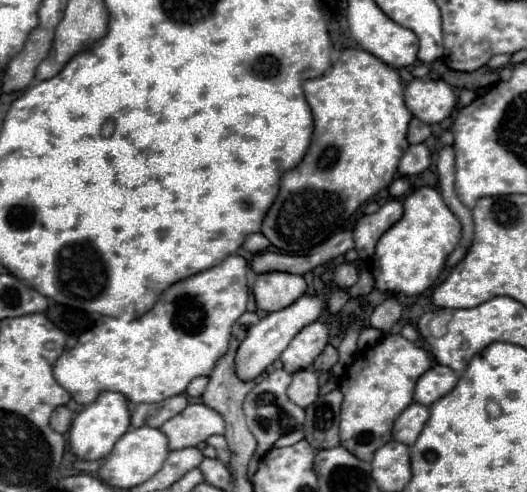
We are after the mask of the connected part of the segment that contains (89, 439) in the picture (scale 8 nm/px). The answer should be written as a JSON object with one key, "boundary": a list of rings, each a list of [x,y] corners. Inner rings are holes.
{"boundary":[[[100,393],[98,399],[86,405],[72,421],[70,427],[70,451],[84,461],[96,461],[108,457],[114,443],[128,431],[130,427],[130,411],[128,401],[120,393]]]}

